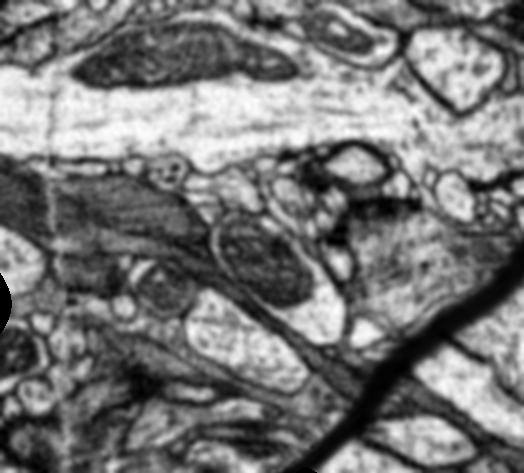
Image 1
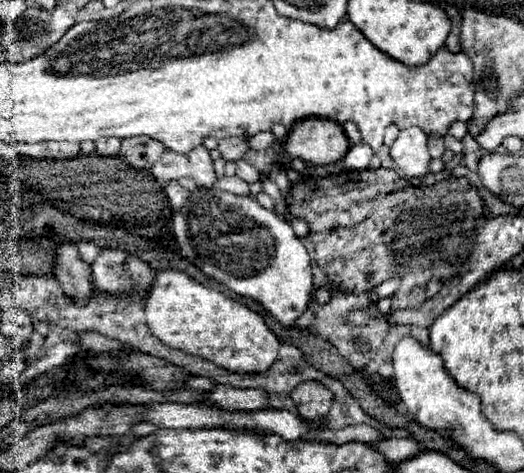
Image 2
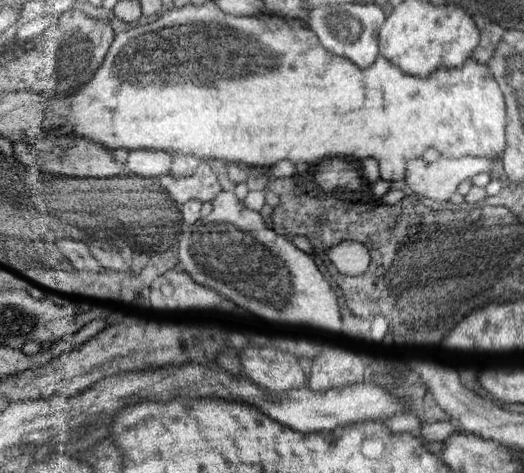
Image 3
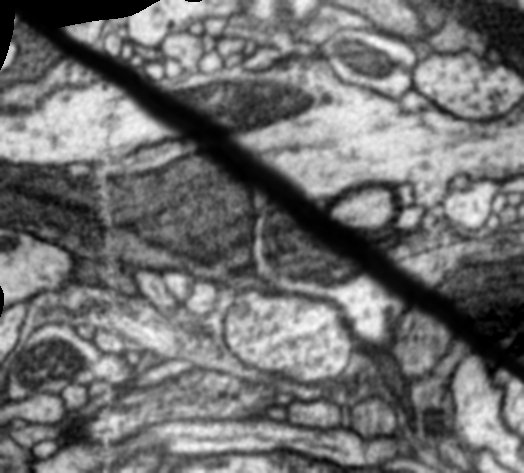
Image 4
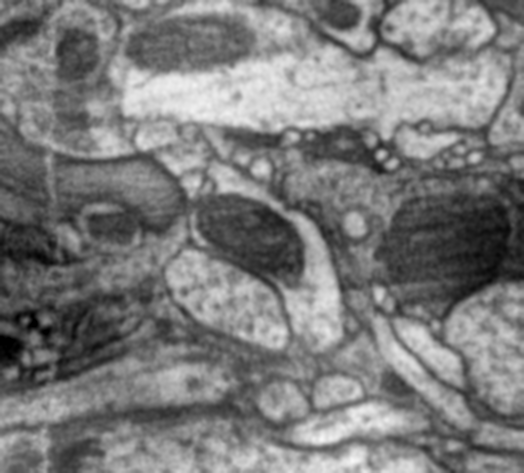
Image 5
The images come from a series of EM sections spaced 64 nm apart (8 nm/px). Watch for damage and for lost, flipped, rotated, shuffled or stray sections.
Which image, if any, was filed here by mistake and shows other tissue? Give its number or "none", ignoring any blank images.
none

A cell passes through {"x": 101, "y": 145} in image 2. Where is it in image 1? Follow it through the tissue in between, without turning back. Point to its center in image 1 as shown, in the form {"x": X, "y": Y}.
{"x": 133, "y": 168}

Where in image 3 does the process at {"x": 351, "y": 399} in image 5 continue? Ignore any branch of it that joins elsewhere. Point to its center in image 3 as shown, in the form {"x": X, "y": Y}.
{"x": 334, "y": 369}

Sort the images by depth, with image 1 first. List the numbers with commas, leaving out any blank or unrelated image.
1, 2, 4, 3, 5

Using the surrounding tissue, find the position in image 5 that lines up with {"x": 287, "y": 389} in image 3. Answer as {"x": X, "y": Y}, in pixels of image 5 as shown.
{"x": 290, "y": 413}

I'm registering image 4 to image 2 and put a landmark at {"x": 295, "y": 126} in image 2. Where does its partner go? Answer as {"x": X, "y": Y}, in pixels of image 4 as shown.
{"x": 341, "y": 195}

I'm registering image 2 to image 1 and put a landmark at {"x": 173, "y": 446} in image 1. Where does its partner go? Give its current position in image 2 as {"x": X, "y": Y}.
{"x": 140, "y": 433}

